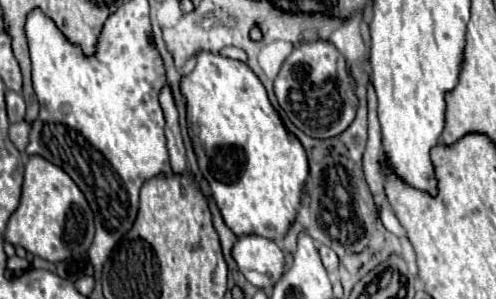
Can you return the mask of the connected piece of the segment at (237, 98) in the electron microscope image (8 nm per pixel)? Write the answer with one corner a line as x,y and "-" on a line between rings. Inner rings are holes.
203,52
197,58
195,70
183,76
181,92
187,100
189,134
199,160
199,170
209,180
213,198
225,224
237,236
259,234
263,238
281,240
295,222
301,204
301,192
309,174
309,164
299,138
287,132
281,116
271,106
261,80
247,64
239,60

